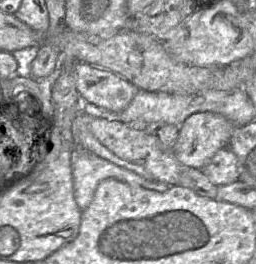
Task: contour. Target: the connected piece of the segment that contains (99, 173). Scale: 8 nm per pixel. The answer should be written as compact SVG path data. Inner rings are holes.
M77 146L72 156L72 175L74 197L81 211L90 205L98 184L107 178L157 192L165 192L169 188L166 183L147 180L133 171L117 166Z

